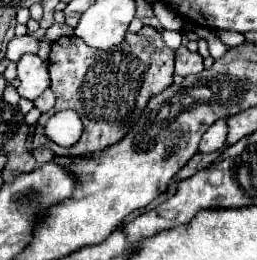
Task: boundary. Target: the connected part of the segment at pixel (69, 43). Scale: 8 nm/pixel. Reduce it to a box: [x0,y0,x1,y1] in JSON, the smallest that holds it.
[48,26,174,156]

